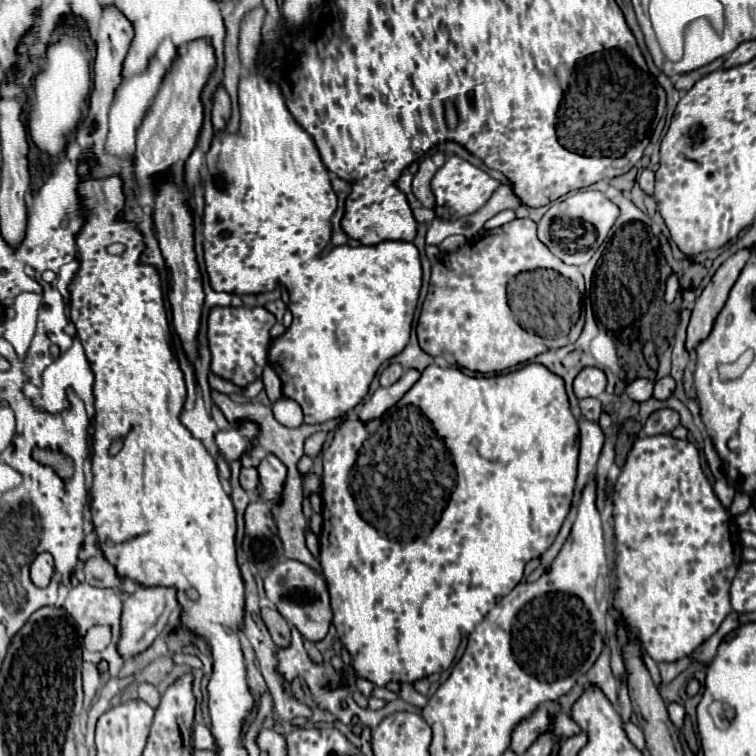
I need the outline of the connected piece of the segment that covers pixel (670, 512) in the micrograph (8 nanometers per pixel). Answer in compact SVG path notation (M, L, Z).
M671 435L639 437L615 483L613 525L617 591L611 605L623 613L627 627L639 633L639 641L653 661L669 663L689 655L731 613L729 587L741 565L743 549L739 527L705 477L697 447Z

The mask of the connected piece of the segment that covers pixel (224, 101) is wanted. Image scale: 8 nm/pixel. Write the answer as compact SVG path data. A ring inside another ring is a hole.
M223 85L217 87L215 95L213 95L213 109L211 109L211 121L213 121L213 129L225 129L225 123L231 117L231 101L227 91L223 89Z

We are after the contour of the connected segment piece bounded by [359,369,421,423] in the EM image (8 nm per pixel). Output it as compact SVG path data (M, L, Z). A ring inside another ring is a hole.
M409 369L407 373L403 373L401 381L393 383L391 387L379 387L379 389L369 397L369 401L363 405L363 409L361 409L361 413L359 413L359 419L367 423L367 421L371 421L371 419L381 417L389 407L393 407L393 405L417 383L419 375L421 375L419 371Z

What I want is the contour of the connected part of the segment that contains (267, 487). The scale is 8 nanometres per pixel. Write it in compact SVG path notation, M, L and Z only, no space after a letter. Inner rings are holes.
M267 455L261 463L259 463L259 477L261 477L261 487L263 487L263 497L267 501L271 501L273 505L277 505L281 501L281 489L285 483L285 465L275 457L275 455Z

